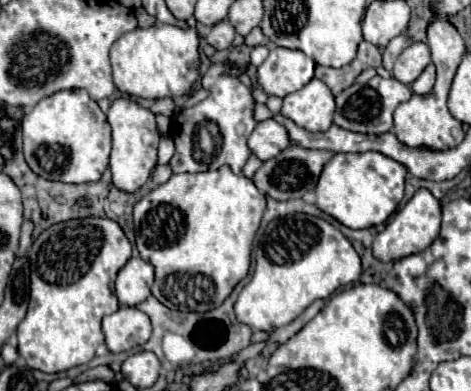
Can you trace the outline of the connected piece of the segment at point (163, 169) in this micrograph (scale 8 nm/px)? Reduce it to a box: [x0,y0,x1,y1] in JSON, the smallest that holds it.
[153,164,173,186]

